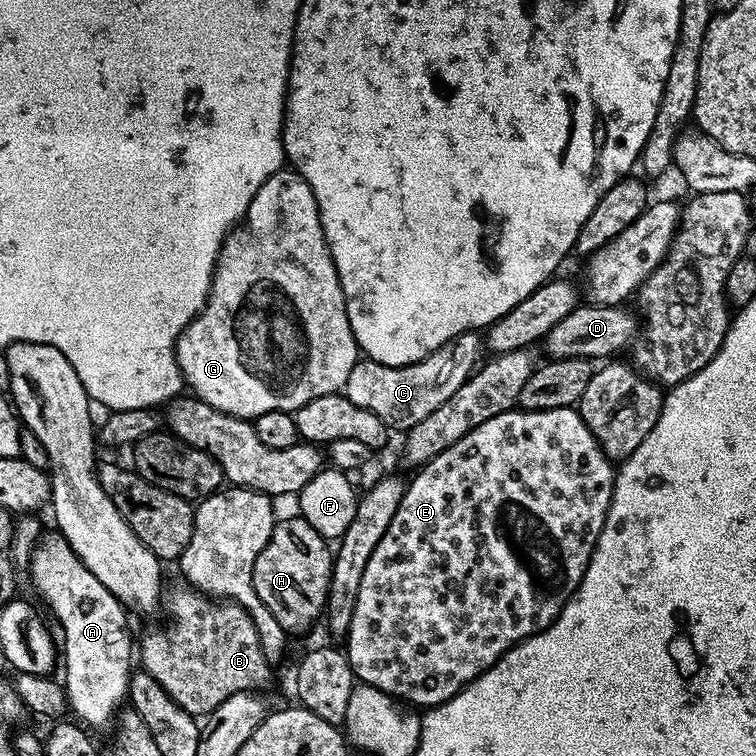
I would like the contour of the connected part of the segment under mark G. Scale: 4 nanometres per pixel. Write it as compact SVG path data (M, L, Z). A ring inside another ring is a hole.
M295 170L275 172L273 176L266 178L266 182L262 182L258 194L254 194L250 206L244 211L244 219L225 236L216 259L216 269L212 275L212 285L204 308L184 327L182 334L176 340L176 361L180 372L184 375L184 383L191 389L197 400L214 406L214 410L252 422L257 416L270 414L270 410L294 414L299 408L306 406L306 402L314 402L314 398L337 395L346 386L346 378L350 378L350 370L354 370L357 359L356 339L350 330L350 318L346 310L338 270L334 266L322 230L318 202L308 183Z

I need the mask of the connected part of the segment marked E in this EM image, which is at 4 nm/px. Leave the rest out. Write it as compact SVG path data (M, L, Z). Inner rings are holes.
M575 407L555 408L526 412L503 412L490 422L482 422L470 434L466 434L454 446L442 450L431 462L423 465L411 481L407 481L404 497L394 514L382 542L374 546L370 562L362 573L362 586L358 586L358 602L354 602L354 618L346 637L346 655L357 681L382 690L387 696L395 696L412 706L435 706L454 698L470 682L477 680L498 658L505 656L512 647L526 637L548 628L559 618L574 590L586 574L592 552L602 534L608 507L612 501L614 464L600 448L600 443L586 426Z

